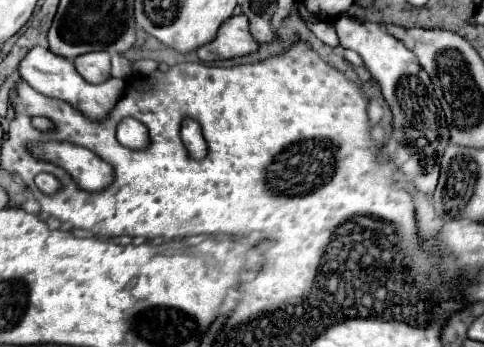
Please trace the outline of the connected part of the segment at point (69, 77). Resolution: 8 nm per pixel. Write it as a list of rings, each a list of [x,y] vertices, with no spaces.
[[[40,45],[30,49],[30,53],[22,59],[20,77],[24,81],[28,81],[34,89],[38,89],[38,93],[44,93],[48,97],[70,103],[74,109],[78,109],[82,115],[86,115],[90,121],[104,121],[110,115],[110,111],[114,109],[114,103],[118,103],[118,97],[122,97],[122,93],[124,93],[124,87],[118,87],[118,85],[106,85],[106,83],[92,85],[92,83],[82,81],[72,59],[58,57],[50,49],[40,47]]]

